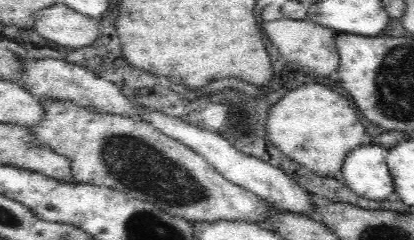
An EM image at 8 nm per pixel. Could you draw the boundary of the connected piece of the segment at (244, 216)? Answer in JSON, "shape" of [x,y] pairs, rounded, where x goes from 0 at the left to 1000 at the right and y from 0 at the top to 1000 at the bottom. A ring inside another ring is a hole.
{"shape":[[[89,408],[104,450],[104,496],[89,525],[68,538],[70,600],[94,617],[118,617],[138,646],[169,663],[169,700],[176,754],[254,775],[309,804],[312,817],[374,850],[389,879],[415,900],[432,900],[457,921],[599,921],[601,929],[635,933],[645,904],[647,850],[626,833],[626,821],[553,754],[548,754],[488,646],[471,638],[452,608],[401,571],[365,517],[341,496],[316,492],[280,471],[239,471],[217,446],[193,446],[169,421],[145,413]]]}

